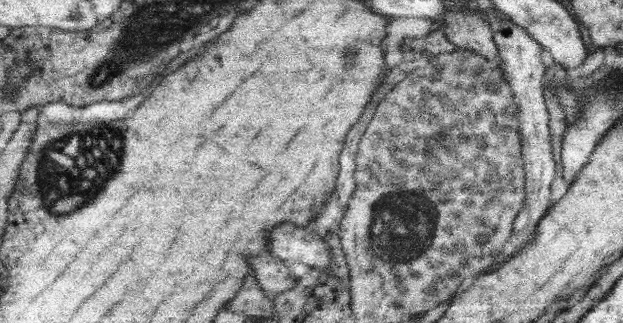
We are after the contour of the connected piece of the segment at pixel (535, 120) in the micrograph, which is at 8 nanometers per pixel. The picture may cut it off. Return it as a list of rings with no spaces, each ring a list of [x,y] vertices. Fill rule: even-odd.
[[[510,19],[498,22],[498,28],[492,28],[492,39],[497,49],[496,58],[501,73],[512,93],[512,101],[516,106],[517,131],[524,167],[524,200],[518,214],[514,217],[510,242],[517,253],[526,243],[533,239],[535,226],[540,217],[550,206],[550,182],[554,178],[554,159],[551,155],[549,141],[549,116],[543,99],[543,83],[547,79],[546,69],[540,61],[542,48],[528,38],[527,32],[515,25]]]

